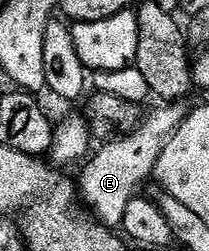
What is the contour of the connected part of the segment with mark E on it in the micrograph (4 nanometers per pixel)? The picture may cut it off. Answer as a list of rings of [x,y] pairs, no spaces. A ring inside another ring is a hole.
[[[162,103],[158,107],[155,113],[145,114],[142,124],[136,131],[132,131],[132,135],[119,137],[117,141],[105,142],[101,146],[102,150],[98,154],[95,152],[81,166],[83,167],[82,185],[80,181],[81,200],[85,208],[90,208],[89,212],[104,225],[121,226],[124,207],[128,207],[128,203],[139,192],[138,187],[154,177],[154,168],[168,139],[172,139],[175,131],[182,126],[188,112],[187,106],[182,103]]]

